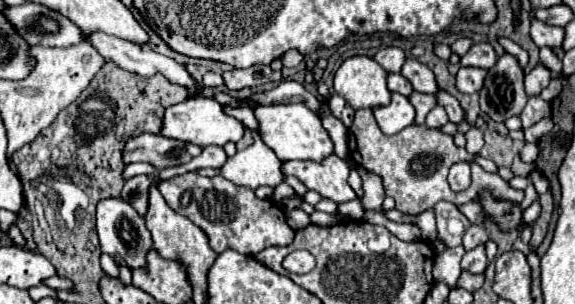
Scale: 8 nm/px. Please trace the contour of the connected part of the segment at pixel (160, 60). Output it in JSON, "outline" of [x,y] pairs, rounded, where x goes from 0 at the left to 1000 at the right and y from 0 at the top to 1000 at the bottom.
{"outline":[[[158,109],[155,135],[186,201],[197,201],[210,227],[221,227],[228,240],[238,240],[245,253],[263,253],[270,240],[283,240],[297,273],[322,280],[332,293],[332,306],[343,306],[343,273],[329,253],[329,240],[318,227],[318,214],[304,207],[294,188],[283,188],[270,174],[259,155],[242,161],[242,148],[228,135],[214,135],[207,122],[193,122],[186,109]]]}

